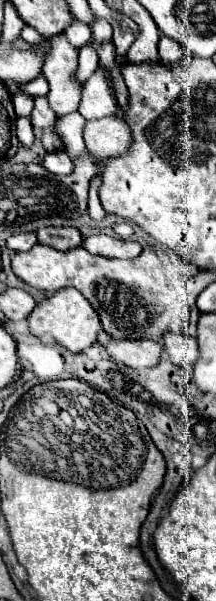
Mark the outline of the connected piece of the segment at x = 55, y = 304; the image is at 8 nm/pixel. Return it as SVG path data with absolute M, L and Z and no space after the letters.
M76 289L56 291L54 295L46 297L42 303L38 303L28 317L28 327L34 337L50 335L50 337L54 337L54 341L58 345L66 347L72 353L82 353L84 349L88 349L96 341L98 331L102 329L98 313L92 309L92 305L86 301L86 297Z

